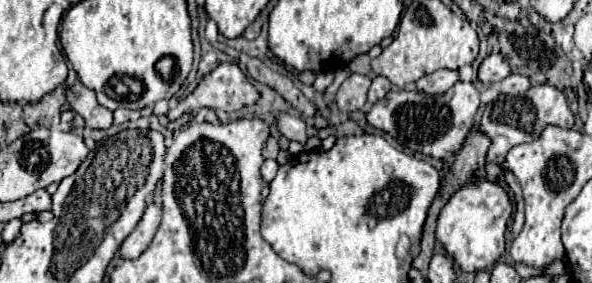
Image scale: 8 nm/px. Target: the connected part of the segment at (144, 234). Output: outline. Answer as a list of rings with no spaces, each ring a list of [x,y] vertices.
[[[149,204],[139,220],[139,224],[135,226],[135,230],[123,240],[119,252],[123,258],[137,258],[143,254],[143,250],[149,246],[149,242],[153,240],[159,224],[161,224],[161,206],[157,204]]]

